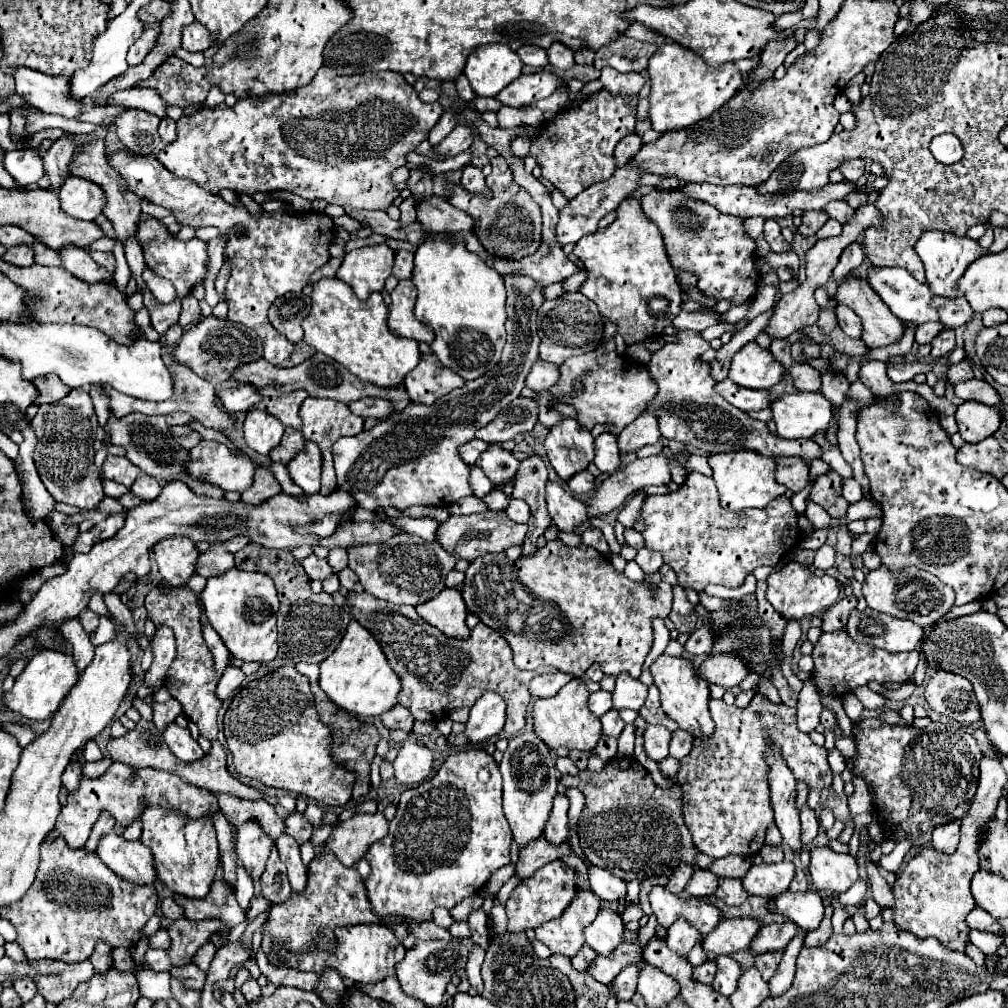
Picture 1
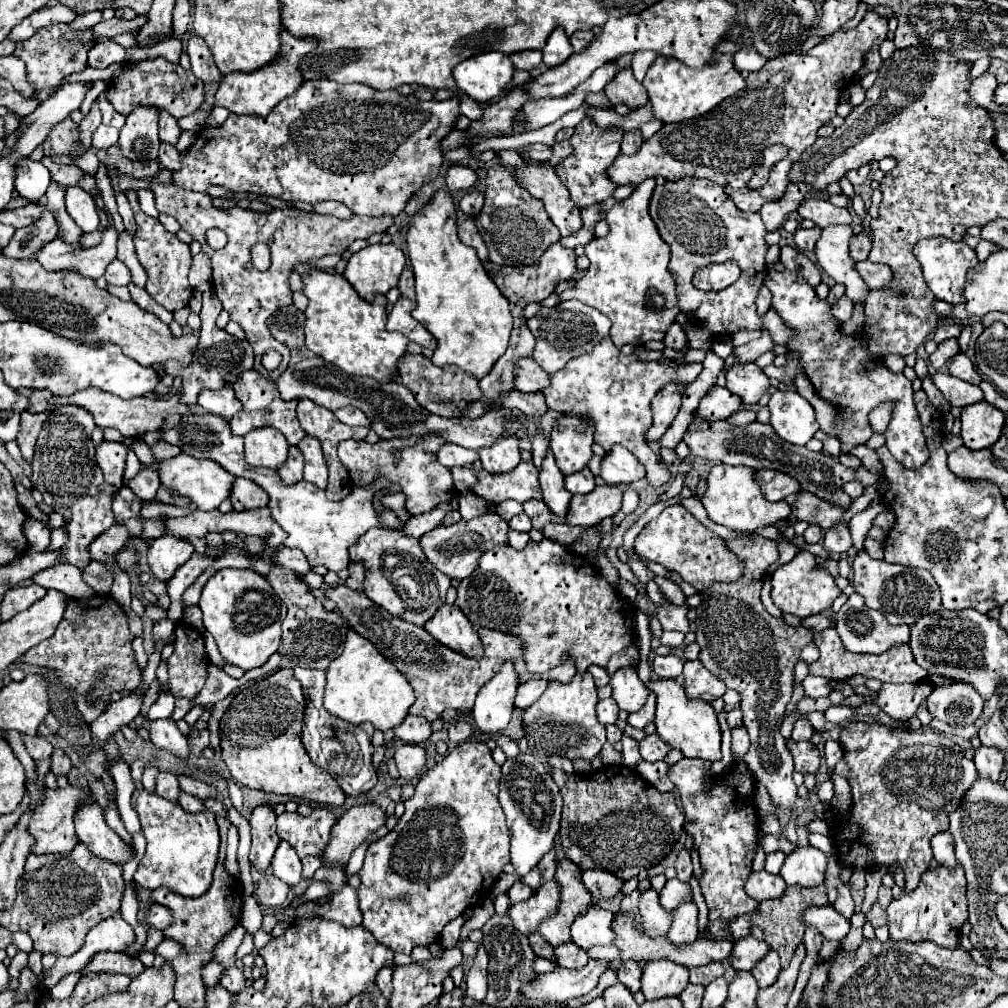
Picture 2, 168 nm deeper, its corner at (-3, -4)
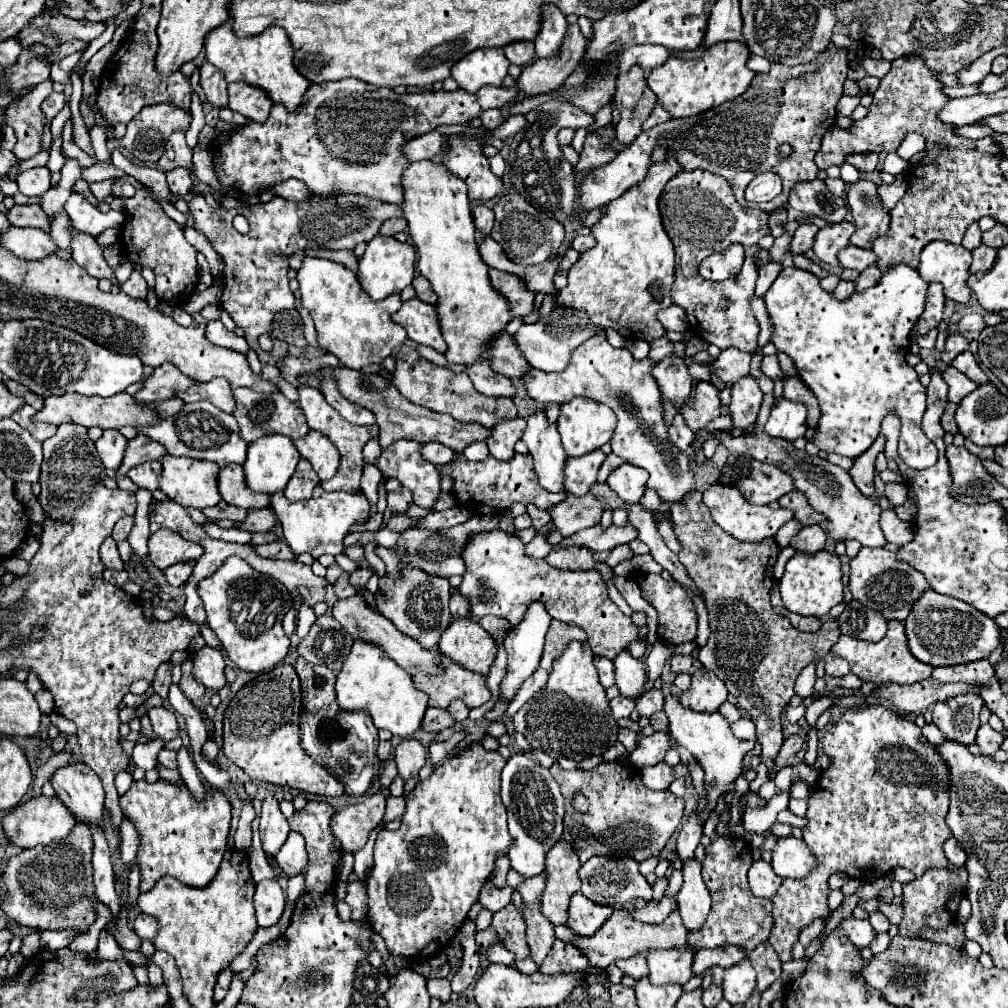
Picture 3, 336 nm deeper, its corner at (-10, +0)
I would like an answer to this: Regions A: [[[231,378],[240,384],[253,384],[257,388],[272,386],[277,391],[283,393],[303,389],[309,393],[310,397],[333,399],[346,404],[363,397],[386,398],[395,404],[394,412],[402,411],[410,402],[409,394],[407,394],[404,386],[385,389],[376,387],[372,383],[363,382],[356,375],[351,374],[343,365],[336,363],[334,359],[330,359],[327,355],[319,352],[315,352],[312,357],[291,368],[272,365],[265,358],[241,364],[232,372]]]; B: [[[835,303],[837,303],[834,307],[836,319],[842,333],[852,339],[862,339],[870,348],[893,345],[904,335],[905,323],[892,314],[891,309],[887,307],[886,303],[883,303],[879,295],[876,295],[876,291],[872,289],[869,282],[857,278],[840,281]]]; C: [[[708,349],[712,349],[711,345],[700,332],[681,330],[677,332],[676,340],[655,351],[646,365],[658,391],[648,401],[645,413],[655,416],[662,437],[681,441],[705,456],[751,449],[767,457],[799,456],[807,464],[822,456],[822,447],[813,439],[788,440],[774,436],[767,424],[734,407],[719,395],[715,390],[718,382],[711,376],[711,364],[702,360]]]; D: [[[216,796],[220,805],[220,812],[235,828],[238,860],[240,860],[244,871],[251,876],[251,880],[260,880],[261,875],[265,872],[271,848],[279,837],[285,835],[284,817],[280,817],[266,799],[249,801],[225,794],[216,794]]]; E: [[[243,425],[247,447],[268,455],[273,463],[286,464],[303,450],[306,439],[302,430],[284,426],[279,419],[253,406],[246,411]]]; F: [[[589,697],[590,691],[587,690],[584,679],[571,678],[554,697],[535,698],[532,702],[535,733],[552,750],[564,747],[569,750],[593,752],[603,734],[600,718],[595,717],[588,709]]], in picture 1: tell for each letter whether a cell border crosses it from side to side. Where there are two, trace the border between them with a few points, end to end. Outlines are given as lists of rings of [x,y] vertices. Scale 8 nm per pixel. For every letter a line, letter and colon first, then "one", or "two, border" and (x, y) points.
A: one
B: two, border (837, 304), (840, 303), (848, 306), (860, 318), (864, 332), (862, 338)
C: one
D: two, border (235, 829), (248, 820), (254, 820), (275, 842)
E: two, border (285, 426), (282, 437), (269, 453)
F: one

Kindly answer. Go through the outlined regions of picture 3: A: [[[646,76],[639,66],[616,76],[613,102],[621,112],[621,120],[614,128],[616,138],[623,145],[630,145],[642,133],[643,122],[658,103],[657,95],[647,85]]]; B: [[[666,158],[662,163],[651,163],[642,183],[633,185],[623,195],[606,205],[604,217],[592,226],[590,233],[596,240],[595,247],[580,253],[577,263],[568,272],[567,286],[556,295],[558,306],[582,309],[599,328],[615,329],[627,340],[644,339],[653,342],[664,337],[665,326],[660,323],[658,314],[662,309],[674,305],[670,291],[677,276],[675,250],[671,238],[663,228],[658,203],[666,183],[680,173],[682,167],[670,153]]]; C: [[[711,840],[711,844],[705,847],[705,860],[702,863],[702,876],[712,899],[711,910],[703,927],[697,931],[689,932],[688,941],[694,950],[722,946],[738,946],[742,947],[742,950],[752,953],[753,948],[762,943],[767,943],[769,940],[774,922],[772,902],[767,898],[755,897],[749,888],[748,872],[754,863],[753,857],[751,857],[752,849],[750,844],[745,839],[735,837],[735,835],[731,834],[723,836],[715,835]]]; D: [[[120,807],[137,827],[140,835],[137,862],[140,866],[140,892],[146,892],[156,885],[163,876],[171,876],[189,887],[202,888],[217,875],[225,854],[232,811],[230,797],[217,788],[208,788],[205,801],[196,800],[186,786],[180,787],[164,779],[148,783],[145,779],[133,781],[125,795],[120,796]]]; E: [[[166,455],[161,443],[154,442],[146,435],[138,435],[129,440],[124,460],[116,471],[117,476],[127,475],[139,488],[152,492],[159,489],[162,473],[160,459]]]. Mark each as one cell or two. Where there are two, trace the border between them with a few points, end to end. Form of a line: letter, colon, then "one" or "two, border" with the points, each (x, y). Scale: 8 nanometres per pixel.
A: one
B: one
C: one
D: one
E: two, border (159, 461), (141, 462), (133, 466), (125, 474)

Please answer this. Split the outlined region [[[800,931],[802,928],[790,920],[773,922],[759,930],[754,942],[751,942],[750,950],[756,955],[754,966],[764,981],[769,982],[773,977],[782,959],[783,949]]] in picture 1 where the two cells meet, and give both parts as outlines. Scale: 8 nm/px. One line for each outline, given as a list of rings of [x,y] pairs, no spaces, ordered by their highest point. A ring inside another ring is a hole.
[[[790,920],[762,926],[754,942],[751,942],[750,950],[755,955],[773,950],[783,950],[800,931],[802,931],[802,928]]]
[[[783,950],[768,951],[766,953],[756,954],[754,966],[762,975],[764,981],[768,981],[773,977],[779,967],[779,961],[781,961]]]

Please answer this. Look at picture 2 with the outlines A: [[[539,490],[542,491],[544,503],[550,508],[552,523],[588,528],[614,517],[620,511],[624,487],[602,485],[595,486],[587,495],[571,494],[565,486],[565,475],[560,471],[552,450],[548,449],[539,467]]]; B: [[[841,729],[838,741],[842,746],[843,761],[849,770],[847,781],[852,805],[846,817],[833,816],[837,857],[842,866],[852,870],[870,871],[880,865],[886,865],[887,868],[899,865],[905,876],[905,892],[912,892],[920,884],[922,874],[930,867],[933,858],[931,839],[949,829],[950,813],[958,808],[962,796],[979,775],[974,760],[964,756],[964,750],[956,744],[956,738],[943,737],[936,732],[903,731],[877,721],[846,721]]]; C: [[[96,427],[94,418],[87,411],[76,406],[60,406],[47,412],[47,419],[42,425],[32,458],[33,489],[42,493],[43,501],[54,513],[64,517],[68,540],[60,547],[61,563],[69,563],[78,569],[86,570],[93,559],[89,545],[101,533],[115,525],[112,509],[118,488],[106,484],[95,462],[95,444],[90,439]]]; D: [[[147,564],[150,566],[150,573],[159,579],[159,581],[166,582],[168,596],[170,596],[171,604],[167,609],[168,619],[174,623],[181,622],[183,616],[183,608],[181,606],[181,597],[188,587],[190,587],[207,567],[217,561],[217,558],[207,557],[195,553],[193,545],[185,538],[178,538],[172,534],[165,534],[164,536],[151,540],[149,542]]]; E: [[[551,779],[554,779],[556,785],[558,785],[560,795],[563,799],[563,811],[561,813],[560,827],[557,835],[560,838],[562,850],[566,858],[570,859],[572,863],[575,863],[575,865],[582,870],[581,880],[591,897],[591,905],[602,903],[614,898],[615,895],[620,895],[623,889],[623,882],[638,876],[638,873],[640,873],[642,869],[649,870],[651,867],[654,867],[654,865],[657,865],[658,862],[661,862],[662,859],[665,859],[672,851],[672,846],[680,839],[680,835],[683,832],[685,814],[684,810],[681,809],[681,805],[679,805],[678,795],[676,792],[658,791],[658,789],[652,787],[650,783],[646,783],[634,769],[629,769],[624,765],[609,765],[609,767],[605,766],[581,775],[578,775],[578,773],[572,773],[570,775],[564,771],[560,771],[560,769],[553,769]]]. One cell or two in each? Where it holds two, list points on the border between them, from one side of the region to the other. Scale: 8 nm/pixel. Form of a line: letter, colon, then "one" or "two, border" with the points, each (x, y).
A: two, border (572, 494), (564, 515), (559, 517), (555, 513), (551, 513)
B: one
C: one
D: two, border (195, 553), (180, 567), (167, 582)
E: two, border (582, 870), (595, 867), (609, 870), (622, 882)

